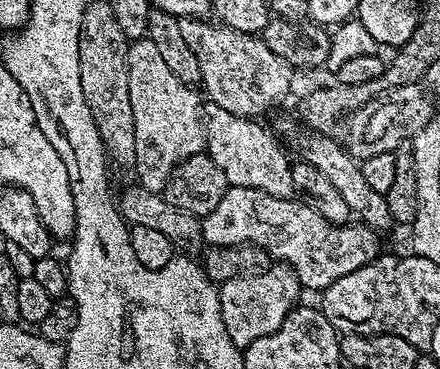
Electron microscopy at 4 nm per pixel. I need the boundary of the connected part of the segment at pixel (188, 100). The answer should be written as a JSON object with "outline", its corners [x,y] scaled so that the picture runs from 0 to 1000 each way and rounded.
{"outline":[[[334,100],[293,122],[291,214],[295,293],[305,301],[307,491],[345,526],[361,526],[382,501],[391,458],[407,439],[466,404],[457,257],[439,236],[409,225]]]}

